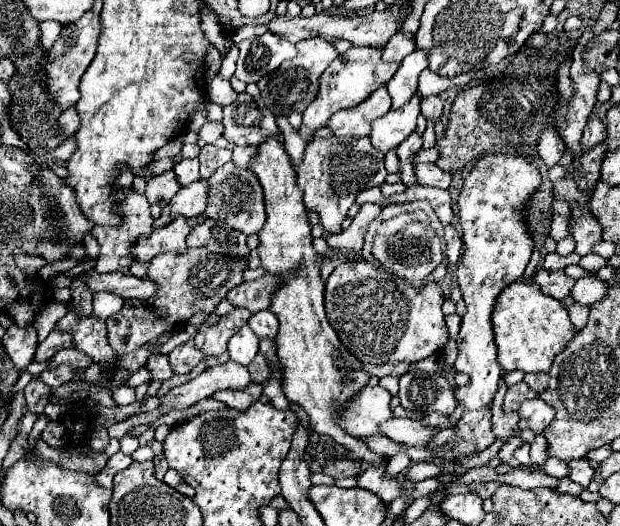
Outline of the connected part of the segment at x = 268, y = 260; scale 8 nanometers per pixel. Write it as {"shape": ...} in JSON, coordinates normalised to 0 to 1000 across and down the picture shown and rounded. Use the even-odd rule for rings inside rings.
{"shape":[[[432,262],[416,278],[416,289],[406,297],[400,323],[406,323],[426,361],[429,384],[429,426],[419,437],[416,483],[426,513],[455,525],[455,540],[439,567],[435,589],[448,601],[452,627],[445,635],[445,665],[455,688],[458,707],[458,749],[468,764],[490,776],[500,795],[500,810],[513,825],[532,829],[539,840],[552,844],[561,859],[561,871],[594,882],[597,890],[584,894],[574,913],[587,932],[603,935],[623,962],[658,932],[648,924],[652,905],[623,905],[623,871],[600,859],[590,840],[565,829],[548,814],[548,783],[558,764],[565,764],[597,722],[597,711],[584,703],[584,688],[552,658],[545,635],[526,608],[523,593],[523,532],[516,529],[516,483],[503,471],[500,426],[490,403],[487,361],[477,350],[477,327],[461,293],[458,270],[448,262]],[[465,513],[481,513],[477,525],[468,525]]]}

